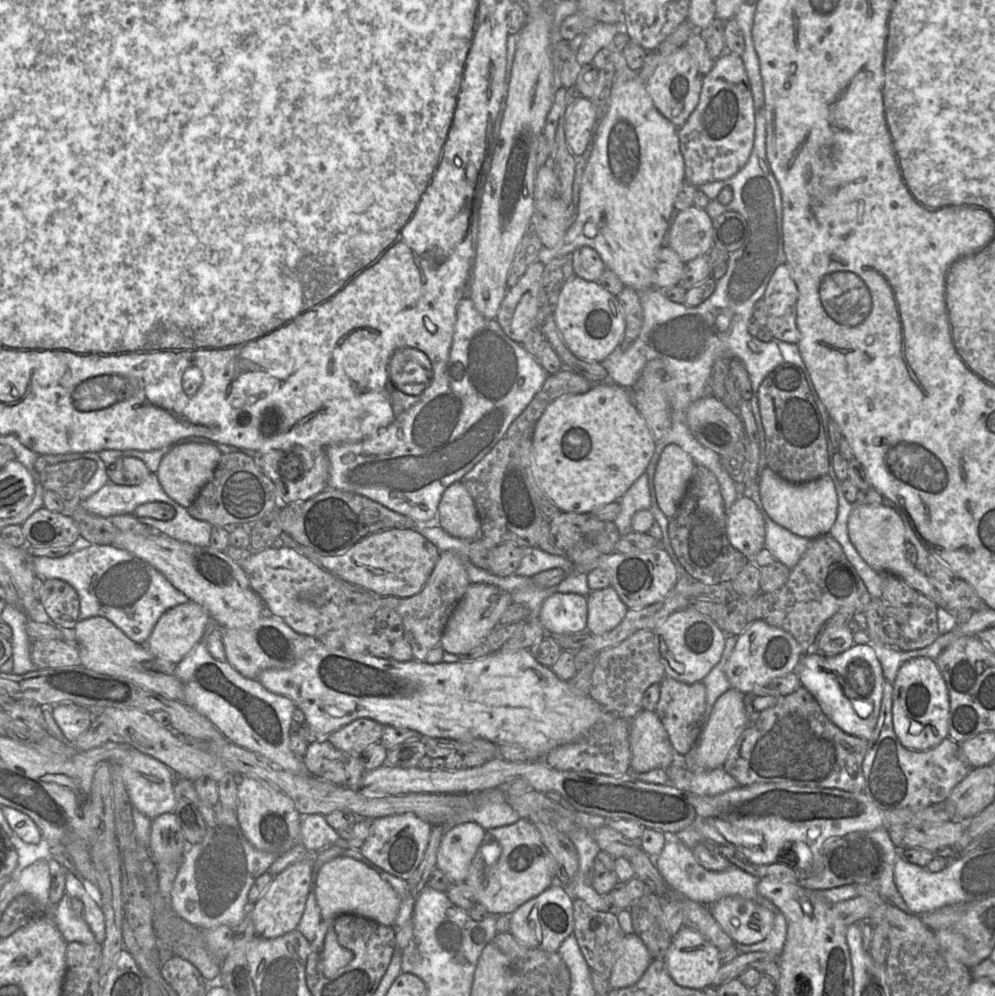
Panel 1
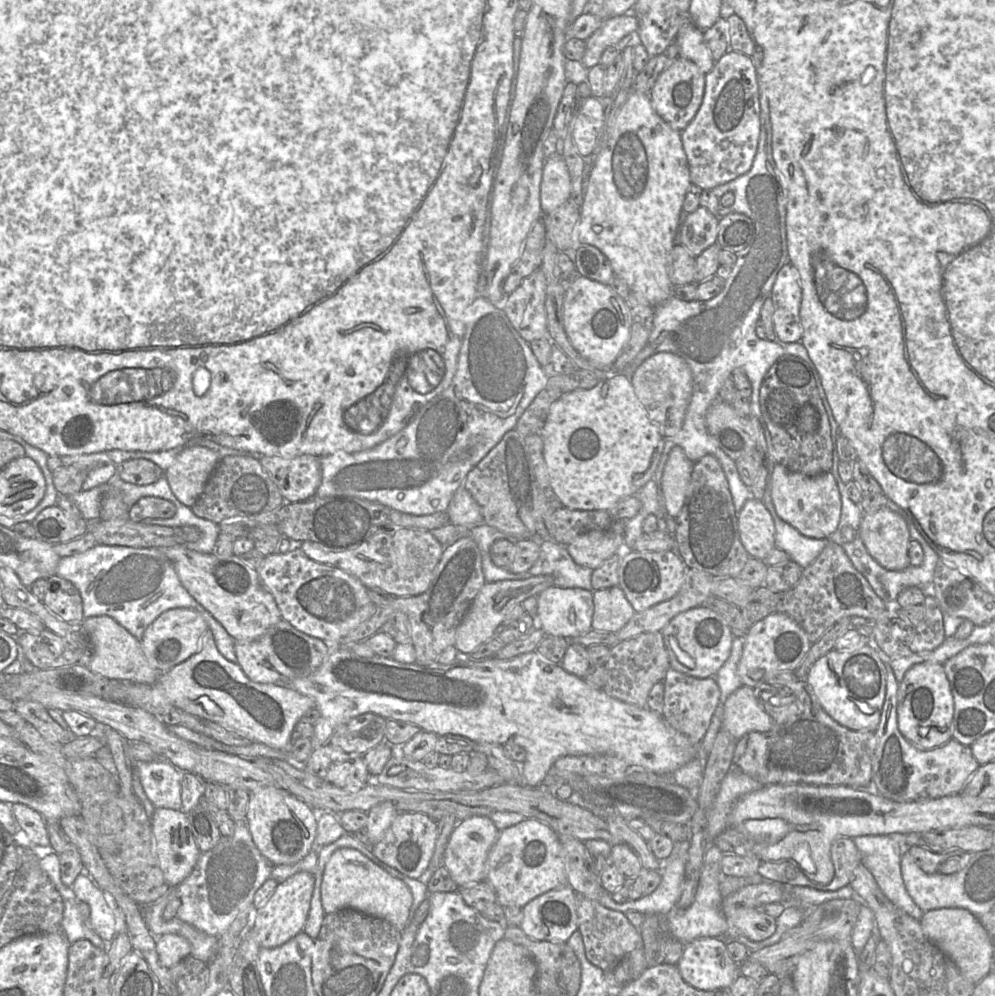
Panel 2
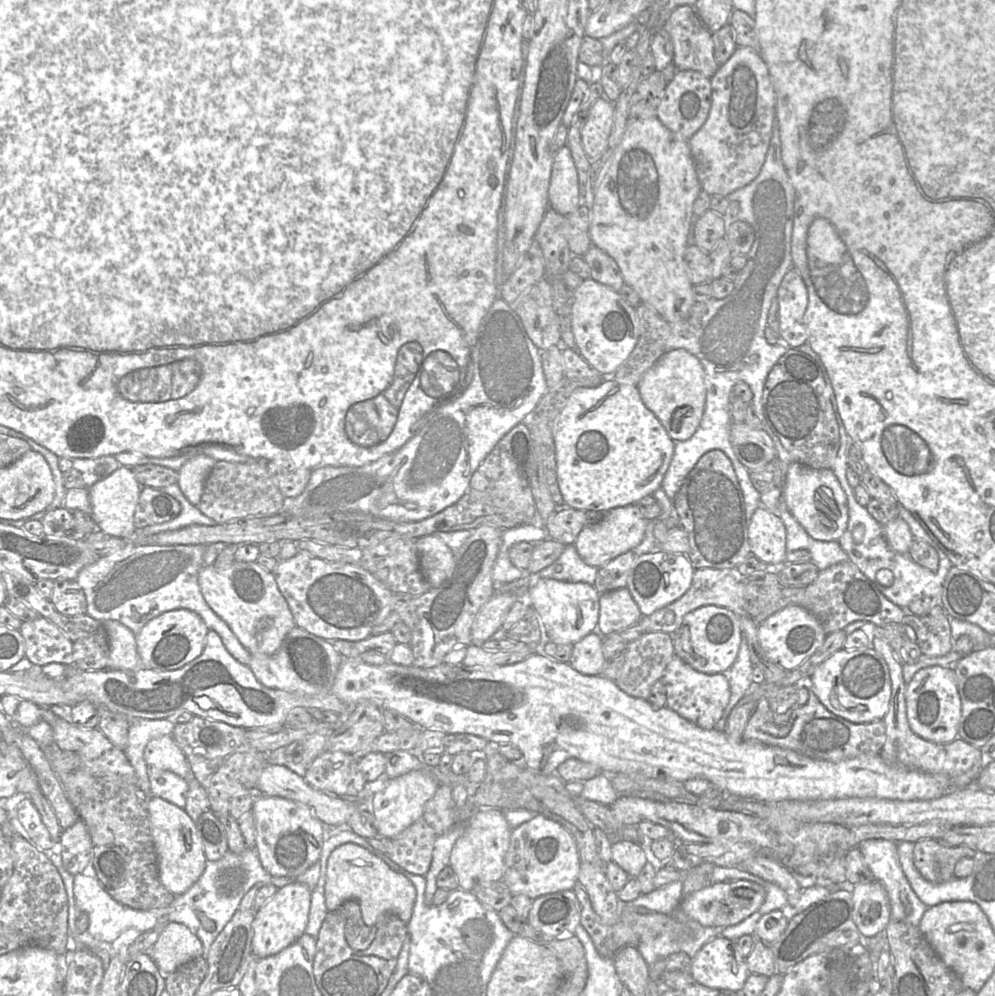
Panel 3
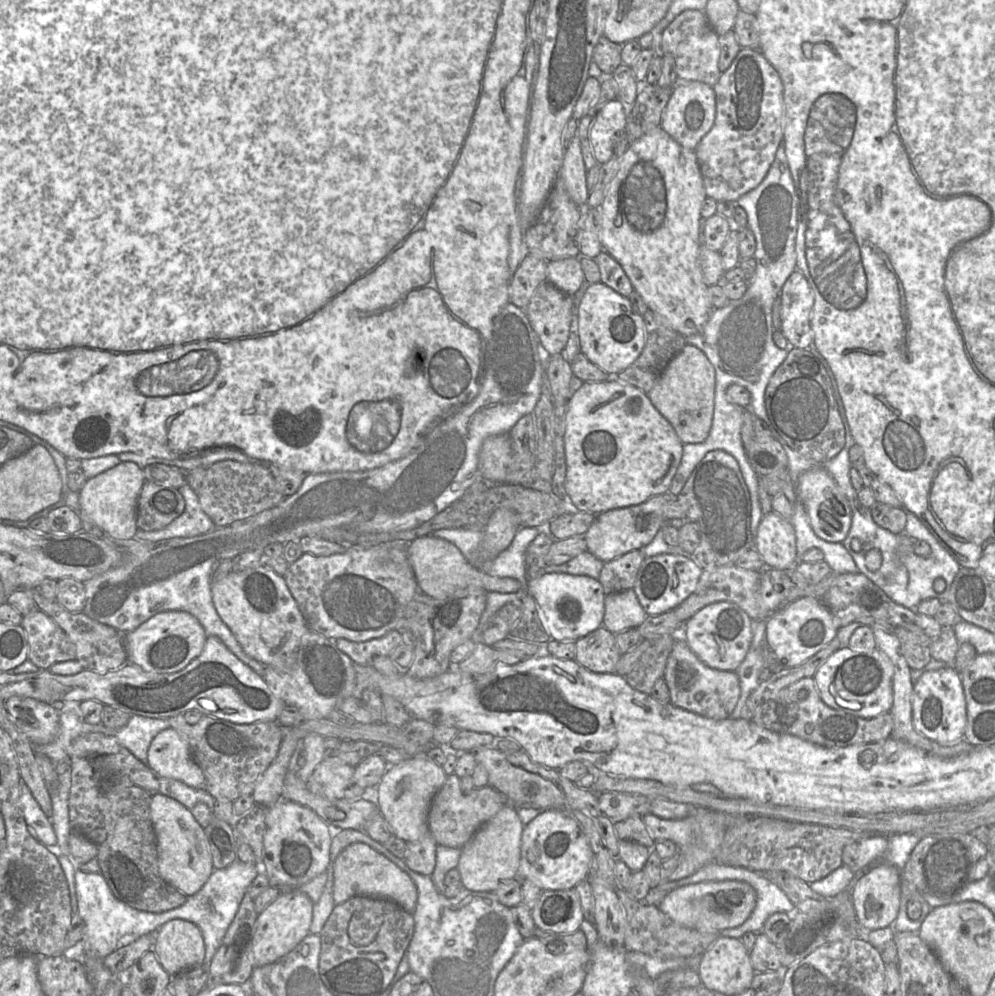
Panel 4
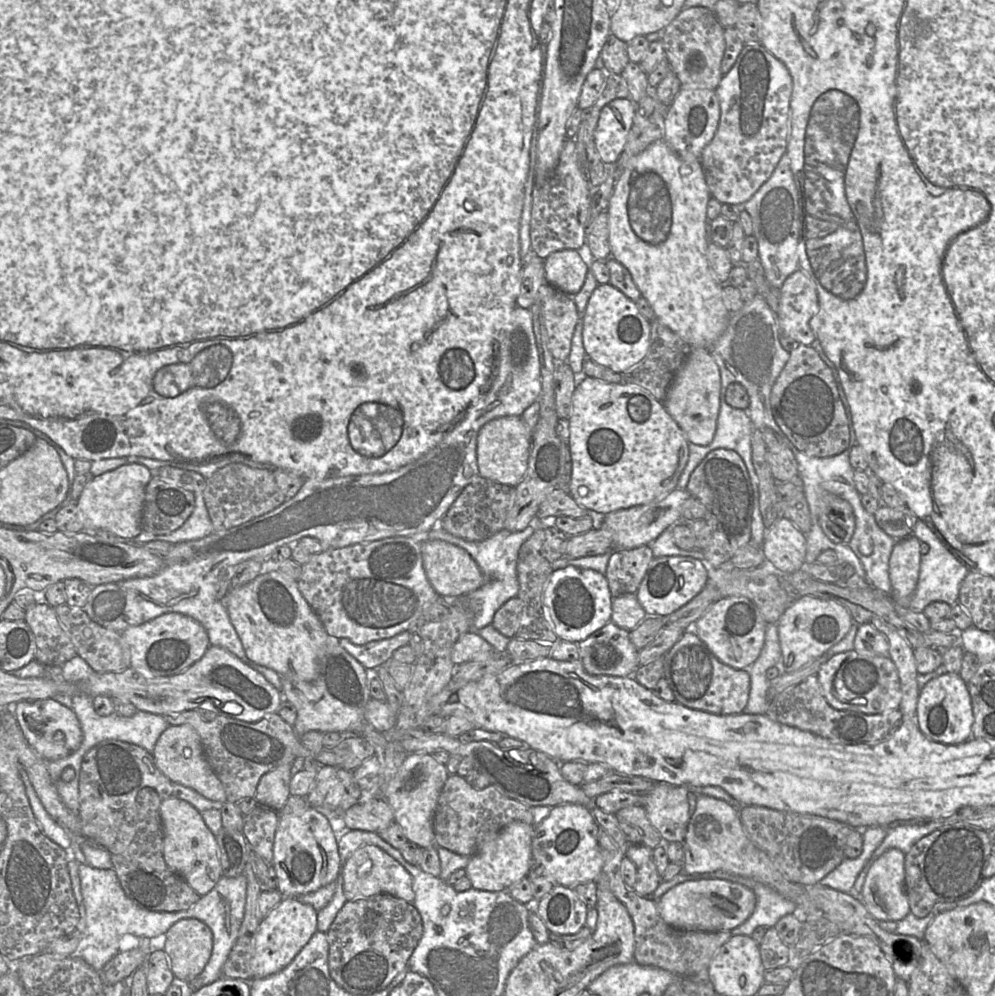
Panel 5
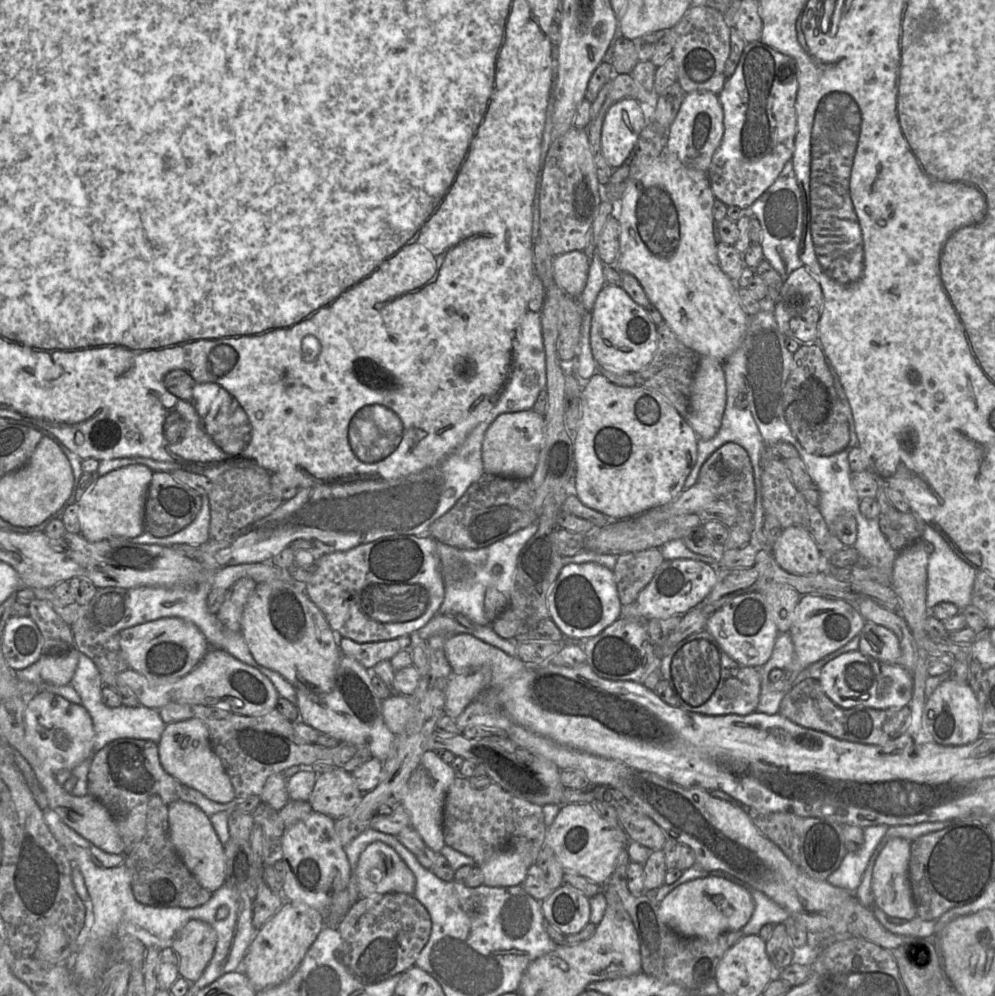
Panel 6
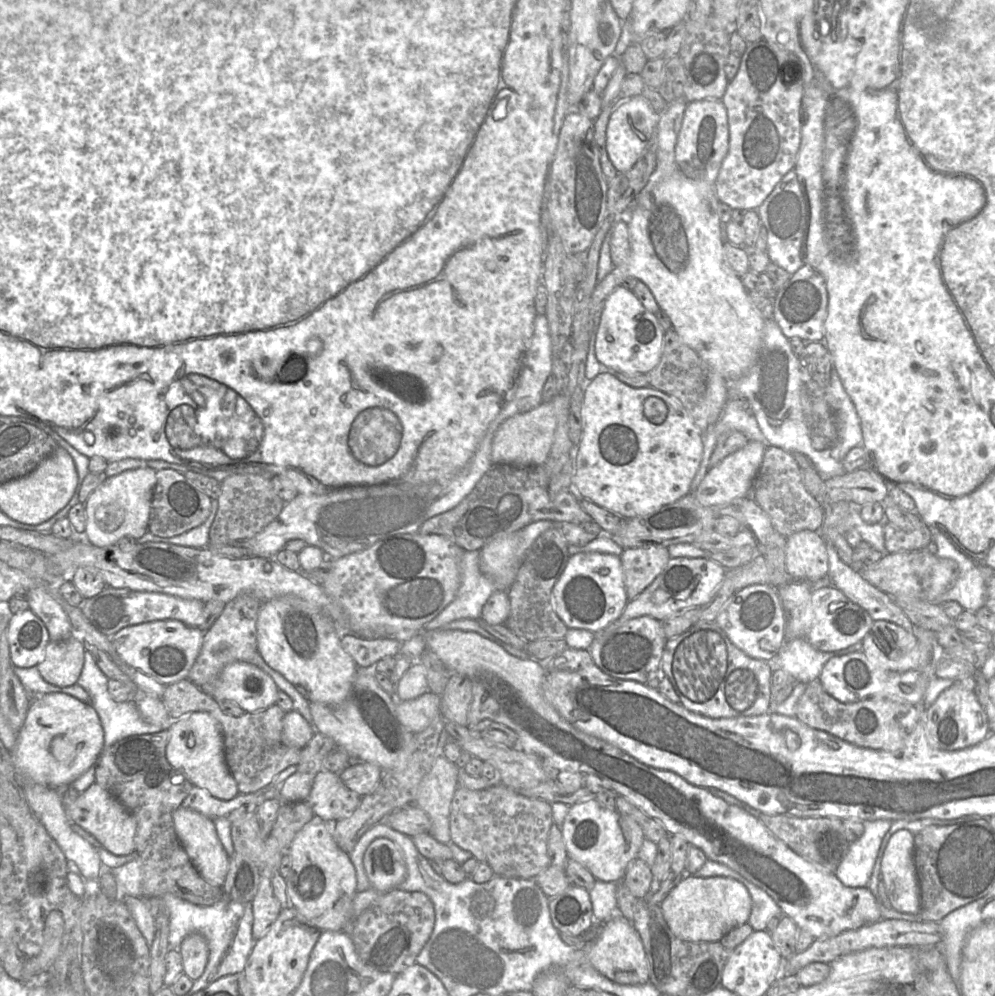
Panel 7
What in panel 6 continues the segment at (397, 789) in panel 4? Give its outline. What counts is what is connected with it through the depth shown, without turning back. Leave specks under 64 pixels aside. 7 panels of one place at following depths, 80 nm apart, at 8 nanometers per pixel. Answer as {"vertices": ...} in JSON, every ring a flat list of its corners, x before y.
{"vertices":[[426,751,416,768,398,792,398,801,408,812,411,826,418,832,426,847,440,852,445,846,442,819,447,791,458,774,435,751]]}

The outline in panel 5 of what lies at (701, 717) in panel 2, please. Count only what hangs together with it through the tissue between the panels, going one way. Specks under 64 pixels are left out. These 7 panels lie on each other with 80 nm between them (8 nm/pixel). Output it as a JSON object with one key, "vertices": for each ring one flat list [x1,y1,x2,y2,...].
{"vertices":[[687,630,662,656,663,678,668,682,675,702,716,715,743,713,750,693,750,675,747,669,732,668,718,660,692,631]]}

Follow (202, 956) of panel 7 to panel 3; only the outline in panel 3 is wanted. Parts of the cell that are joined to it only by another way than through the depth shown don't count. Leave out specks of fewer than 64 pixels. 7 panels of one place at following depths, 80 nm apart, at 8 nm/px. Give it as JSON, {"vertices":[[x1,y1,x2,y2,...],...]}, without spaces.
{"vertices":[[181,923,165,925,150,950,150,956,162,975,168,975,181,964,202,955,202,943]]}

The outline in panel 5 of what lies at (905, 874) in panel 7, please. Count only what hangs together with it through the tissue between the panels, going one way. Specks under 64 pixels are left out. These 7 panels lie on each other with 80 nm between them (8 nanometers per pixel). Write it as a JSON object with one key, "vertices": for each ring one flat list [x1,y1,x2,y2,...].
{"vertices":[[892,848,884,852,870,867,859,899,877,921,901,921,910,913,905,891,905,857,901,850]]}

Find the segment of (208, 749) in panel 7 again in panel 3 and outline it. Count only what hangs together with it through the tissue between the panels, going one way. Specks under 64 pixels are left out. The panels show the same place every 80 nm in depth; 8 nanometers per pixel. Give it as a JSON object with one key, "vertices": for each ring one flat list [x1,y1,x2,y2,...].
{"vertices":[[170,735,151,739,144,749,144,760,150,768,173,772,185,780,192,777,183,751]]}

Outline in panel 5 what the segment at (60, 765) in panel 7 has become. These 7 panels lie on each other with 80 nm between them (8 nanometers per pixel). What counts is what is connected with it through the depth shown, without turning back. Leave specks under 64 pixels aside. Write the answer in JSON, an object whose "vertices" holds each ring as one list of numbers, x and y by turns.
{"vertices":[[54,698,20,701,12,706,12,710,26,742,43,760,66,757,80,746,83,734,76,714]]}

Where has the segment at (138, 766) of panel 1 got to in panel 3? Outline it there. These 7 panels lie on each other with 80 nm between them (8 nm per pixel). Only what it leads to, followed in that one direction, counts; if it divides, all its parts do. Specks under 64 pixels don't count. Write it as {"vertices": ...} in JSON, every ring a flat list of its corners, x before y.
{"vertices":[[149,767,150,794,183,809,186,805,188,782,170,771]]}

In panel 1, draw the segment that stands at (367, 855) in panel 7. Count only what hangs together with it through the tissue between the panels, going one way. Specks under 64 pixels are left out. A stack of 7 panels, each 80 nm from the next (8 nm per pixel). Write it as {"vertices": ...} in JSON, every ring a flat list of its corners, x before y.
{"vertices":[[337,856,319,870,315,897,322,920,340,914,355,914,379,924,394,926,402,897,367,865,351,857]]}

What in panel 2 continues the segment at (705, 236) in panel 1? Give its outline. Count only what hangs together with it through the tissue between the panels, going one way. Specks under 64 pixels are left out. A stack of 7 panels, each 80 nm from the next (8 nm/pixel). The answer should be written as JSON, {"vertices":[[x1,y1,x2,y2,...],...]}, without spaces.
{"vertices":[[701,206,692,213,684,214,678,230,677,243,686,248,693,257,697,257,716,243,719,218]]}

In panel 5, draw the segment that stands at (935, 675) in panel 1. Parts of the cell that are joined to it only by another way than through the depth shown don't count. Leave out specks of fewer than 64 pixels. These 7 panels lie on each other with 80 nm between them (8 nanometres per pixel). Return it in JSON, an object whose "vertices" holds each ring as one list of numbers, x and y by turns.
{"vertices":[[947,672,928,681,920,689,916,721,920,731,935,742,955,745,972,738,974,715,971,696,967,683,959,674]]}

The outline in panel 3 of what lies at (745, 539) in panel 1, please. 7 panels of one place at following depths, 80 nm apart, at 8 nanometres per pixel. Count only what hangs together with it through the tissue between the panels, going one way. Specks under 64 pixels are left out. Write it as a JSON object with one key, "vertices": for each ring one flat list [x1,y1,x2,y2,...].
{"vertices":[[760,505,748,526,751,554,770,566,782,566,787,556,786,529,778,515]]}

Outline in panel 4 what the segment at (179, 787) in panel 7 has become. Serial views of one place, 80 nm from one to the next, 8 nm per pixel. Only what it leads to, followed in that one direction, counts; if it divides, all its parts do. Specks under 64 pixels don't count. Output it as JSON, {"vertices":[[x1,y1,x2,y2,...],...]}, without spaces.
{"vertices":[[83,734,71,744,69,817,73,831,96,844,100,873,113,895,126,905,145,912,161,913,183,905,187,896,166,882,158,871,157,841,150,817,152,795,159,791,159,776,113,737]]}

